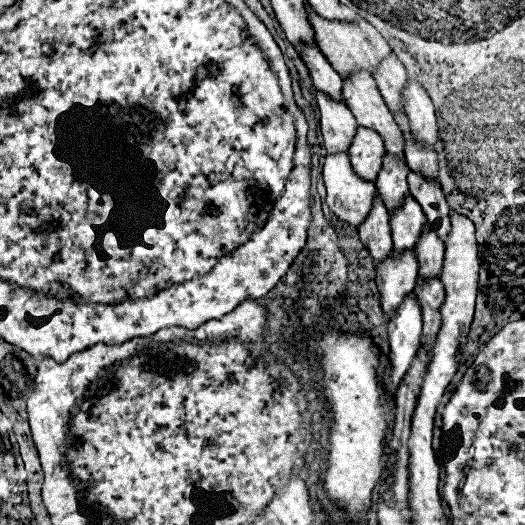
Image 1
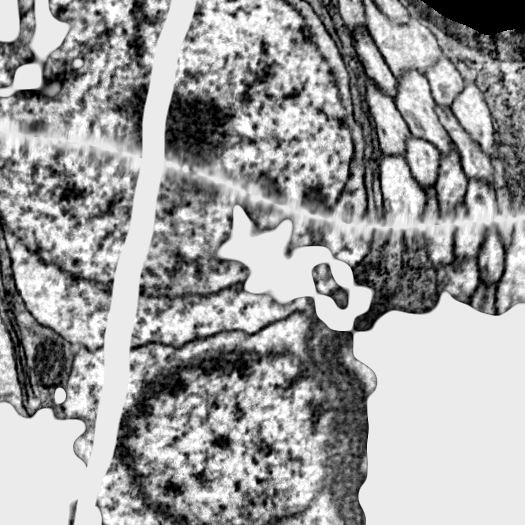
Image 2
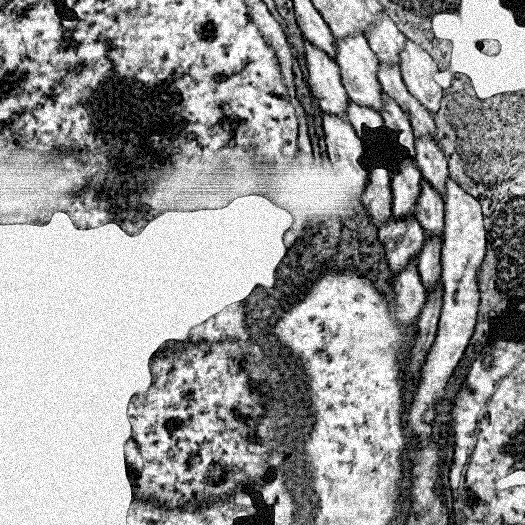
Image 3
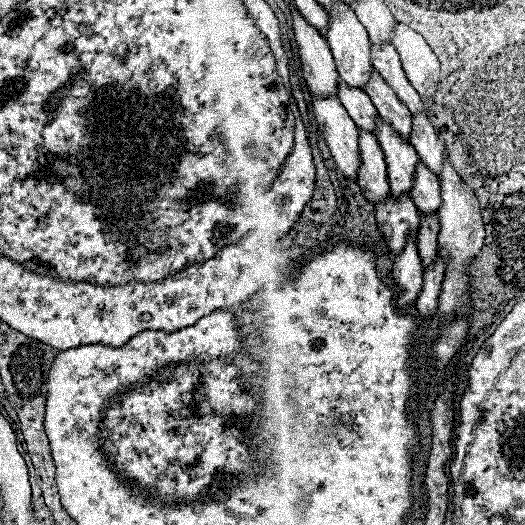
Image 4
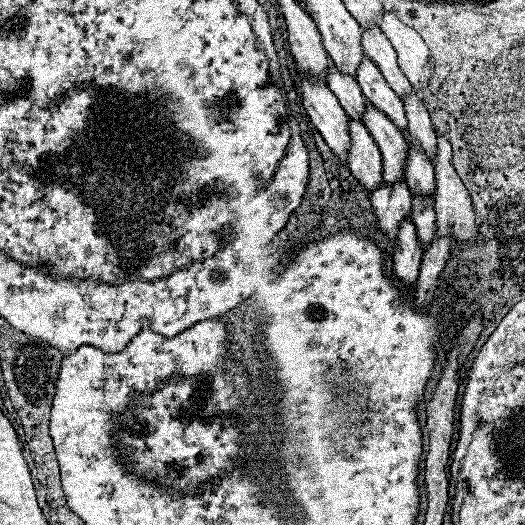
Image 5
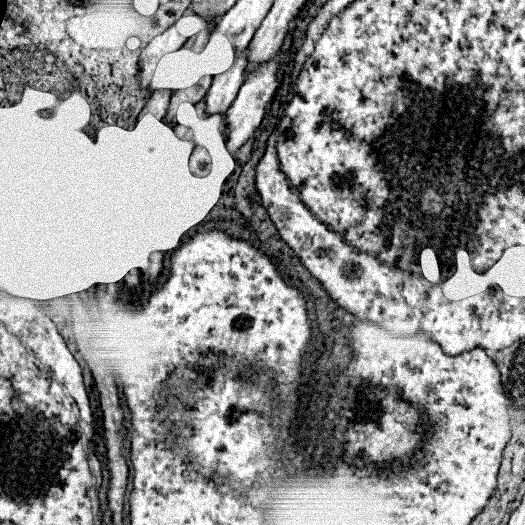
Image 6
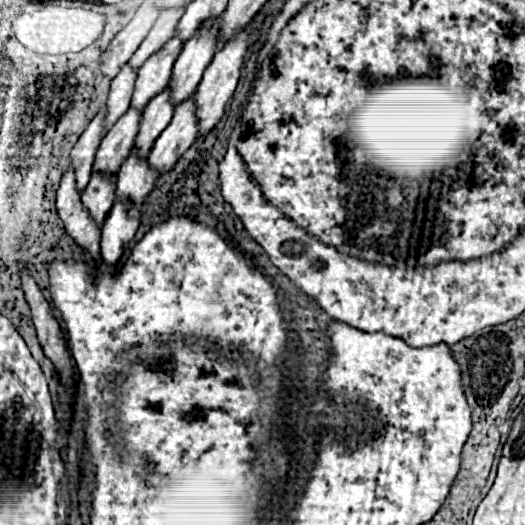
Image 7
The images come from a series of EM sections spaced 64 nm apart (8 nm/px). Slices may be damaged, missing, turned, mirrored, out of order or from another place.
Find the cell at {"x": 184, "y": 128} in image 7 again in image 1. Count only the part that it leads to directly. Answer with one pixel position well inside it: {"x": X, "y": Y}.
{"x": 375, "y": 233}

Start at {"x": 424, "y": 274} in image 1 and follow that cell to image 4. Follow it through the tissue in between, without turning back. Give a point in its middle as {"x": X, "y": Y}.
{"x": 426, "y": 193}

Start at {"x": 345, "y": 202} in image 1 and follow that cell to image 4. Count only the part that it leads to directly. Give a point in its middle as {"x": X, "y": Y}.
{"x": 336, "y": 124}

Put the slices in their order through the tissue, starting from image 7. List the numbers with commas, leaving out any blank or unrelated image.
7, 6, 5, 4, 3, 2, 1

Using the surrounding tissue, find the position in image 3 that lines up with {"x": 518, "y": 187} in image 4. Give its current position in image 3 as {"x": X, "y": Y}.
{"x": 519, "y": 195}

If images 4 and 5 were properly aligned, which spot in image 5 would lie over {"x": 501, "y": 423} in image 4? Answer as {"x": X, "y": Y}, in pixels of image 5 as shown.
{"x": 499, "y": 422}

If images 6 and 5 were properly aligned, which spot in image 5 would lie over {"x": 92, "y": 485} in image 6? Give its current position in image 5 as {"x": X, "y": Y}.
{"x": 462, "y": 477}

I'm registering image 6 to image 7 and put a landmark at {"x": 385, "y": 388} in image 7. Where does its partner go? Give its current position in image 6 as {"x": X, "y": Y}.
{"x": 420, "y": 395}

